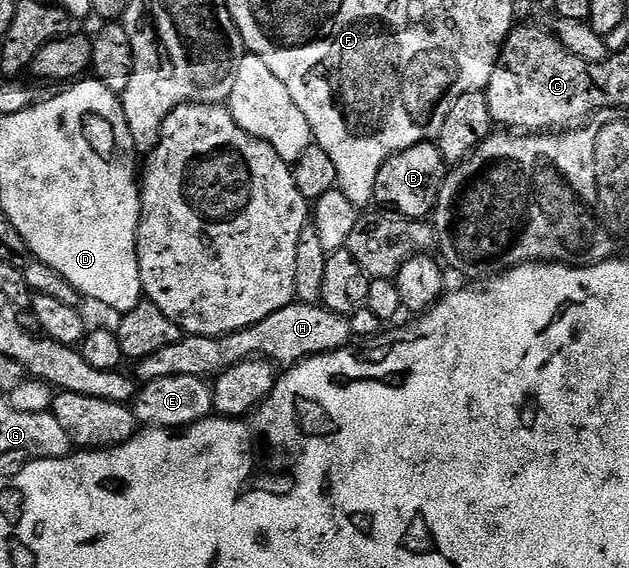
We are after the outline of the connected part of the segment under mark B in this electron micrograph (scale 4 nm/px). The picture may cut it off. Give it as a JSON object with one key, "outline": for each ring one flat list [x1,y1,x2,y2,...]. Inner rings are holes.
{"outline":[[421,141,408,149,397,151,378,169,374,199,381,208,391,209,408,219,424,221,436,210,438,193,444,184,446,164,439,146]]}

